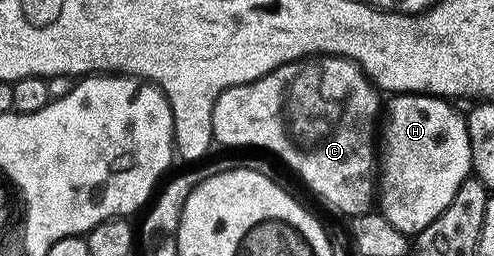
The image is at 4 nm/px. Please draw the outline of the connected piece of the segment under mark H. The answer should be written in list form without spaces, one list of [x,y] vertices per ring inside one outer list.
[[[398,93],[391,99],[394,100],[387,111],[385,108],[384,122],[380,127],[380,174],[376,179],[376,187],[380,192],[380,214],[388,217],[396,229],[413,237],[432,225],[432,221],[436,221],[436,217],[440,217],[448,205],[452,205],[456,189],[460,189],[464,180],[471,178],[472,149],[468,145],[468,129],[463,112],[458,112],[453,102],[437,95],[409,93]]]

